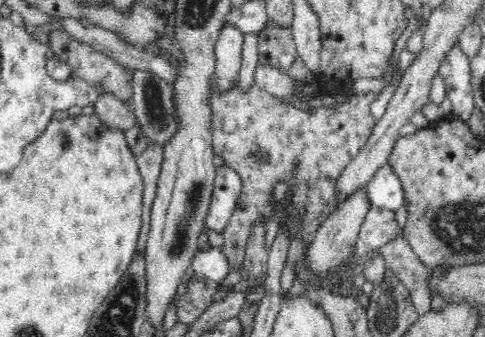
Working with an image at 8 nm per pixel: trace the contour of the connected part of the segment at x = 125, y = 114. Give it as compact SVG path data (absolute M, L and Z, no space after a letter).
M102 92L94 103L95 112L103 122L112 128L126 131L136 125L133 110L112 92Z

